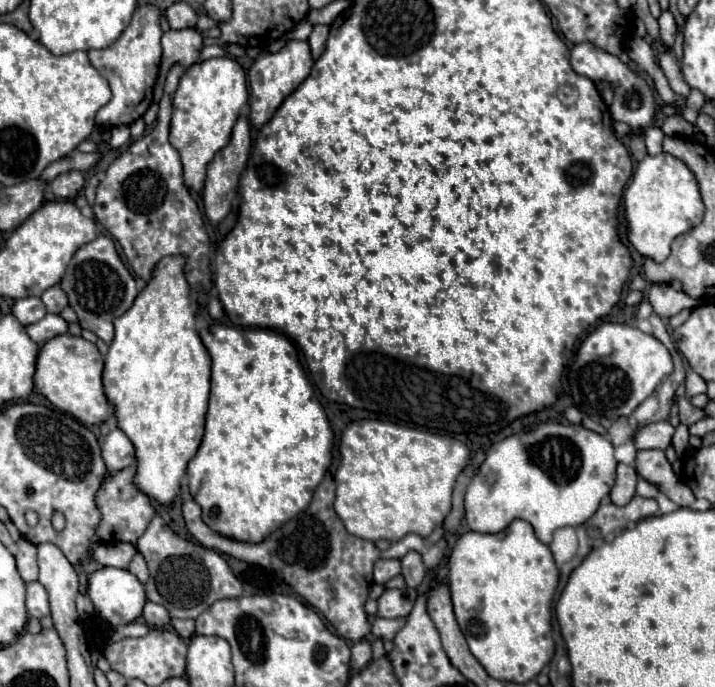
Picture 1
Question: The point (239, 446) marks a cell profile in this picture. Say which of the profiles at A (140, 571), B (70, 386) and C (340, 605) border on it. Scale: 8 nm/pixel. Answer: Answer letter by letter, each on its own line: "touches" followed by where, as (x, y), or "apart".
A: apart
B: apart
C: touches (251, 541)

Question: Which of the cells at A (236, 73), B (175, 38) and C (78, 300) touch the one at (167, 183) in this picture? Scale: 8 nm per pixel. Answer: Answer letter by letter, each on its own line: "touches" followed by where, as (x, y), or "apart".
A: touches (168, 134)
B: touches (167, 75)
C: touches (121, 254)

